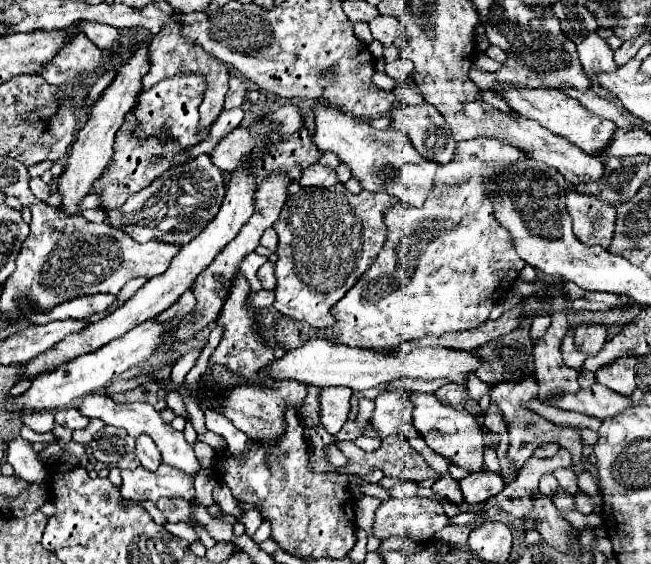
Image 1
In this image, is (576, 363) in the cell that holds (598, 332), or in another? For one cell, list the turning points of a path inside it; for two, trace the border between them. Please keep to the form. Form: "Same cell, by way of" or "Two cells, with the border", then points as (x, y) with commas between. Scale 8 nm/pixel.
Two cells, with the border (571, 329), (573, 331), (573, 341), (576, 345), (576, 348), (580, 350), (580, 352), (585, 352), (585, 355), (587, 356)

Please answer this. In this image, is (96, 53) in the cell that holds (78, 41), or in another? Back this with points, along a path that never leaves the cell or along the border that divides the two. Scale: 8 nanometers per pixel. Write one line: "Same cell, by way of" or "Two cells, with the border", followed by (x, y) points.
Same cell, by way of (87, 44)

